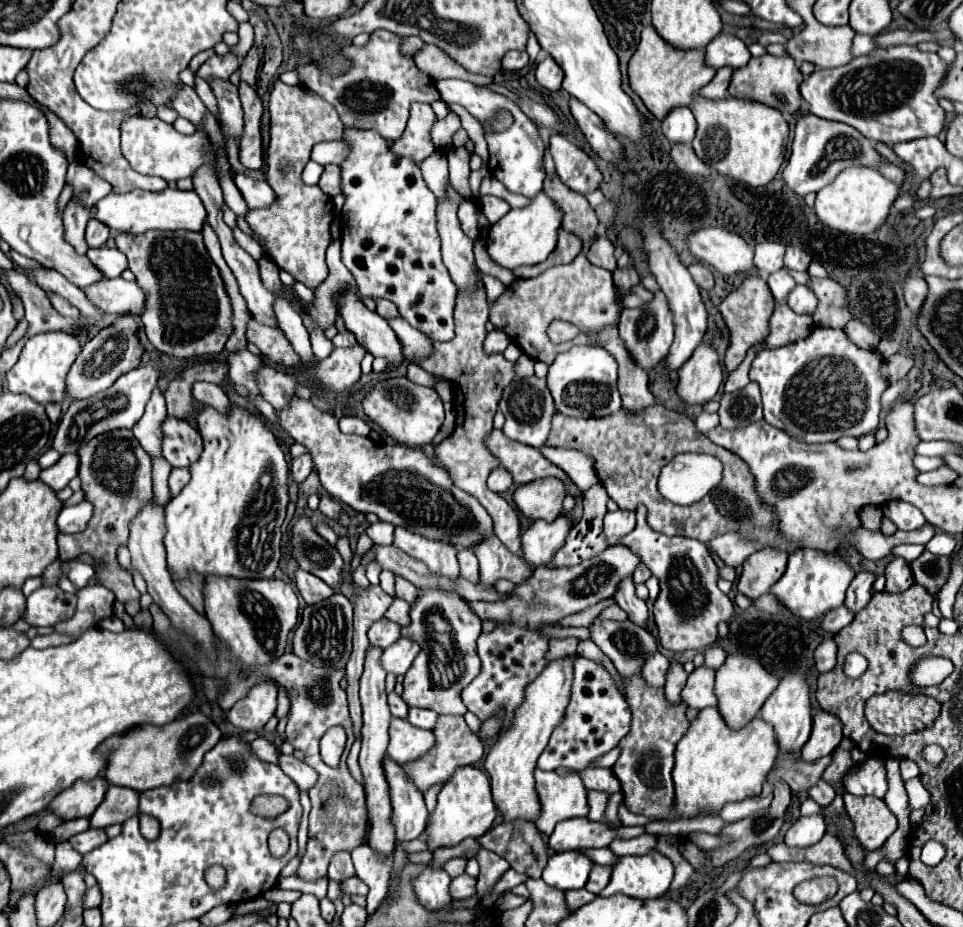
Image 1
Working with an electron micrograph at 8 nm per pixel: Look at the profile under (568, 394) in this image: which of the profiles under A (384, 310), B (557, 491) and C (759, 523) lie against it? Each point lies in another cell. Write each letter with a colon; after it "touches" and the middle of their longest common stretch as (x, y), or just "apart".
A: apart
B: apart
C: touches (587, 417)

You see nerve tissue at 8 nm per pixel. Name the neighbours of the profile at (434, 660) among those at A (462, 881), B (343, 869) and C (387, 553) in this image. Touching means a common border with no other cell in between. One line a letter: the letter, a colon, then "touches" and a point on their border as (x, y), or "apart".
A: apart
B: apart
C: touches (426, 585)

